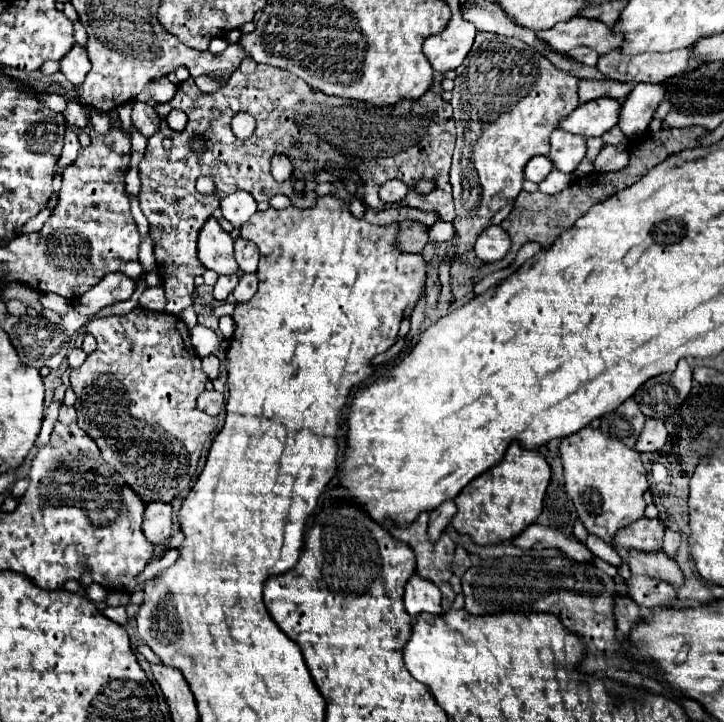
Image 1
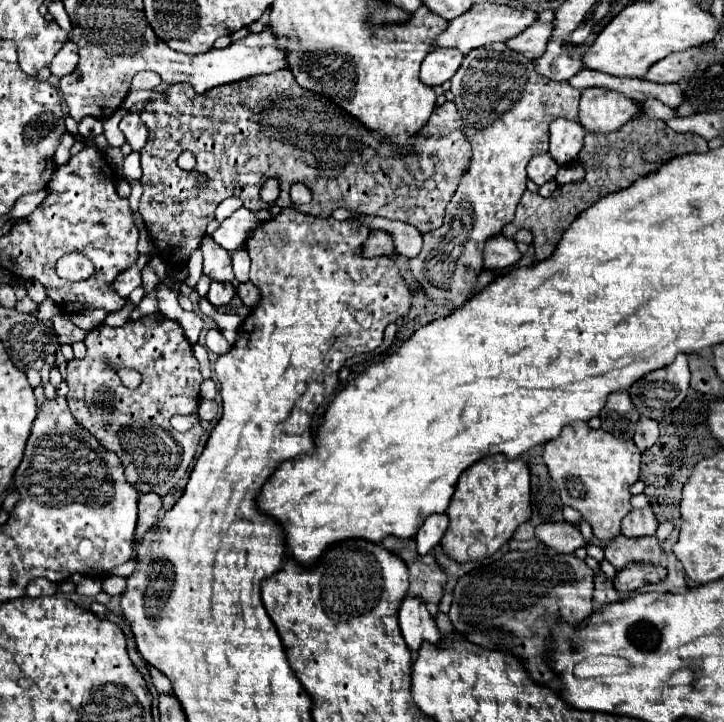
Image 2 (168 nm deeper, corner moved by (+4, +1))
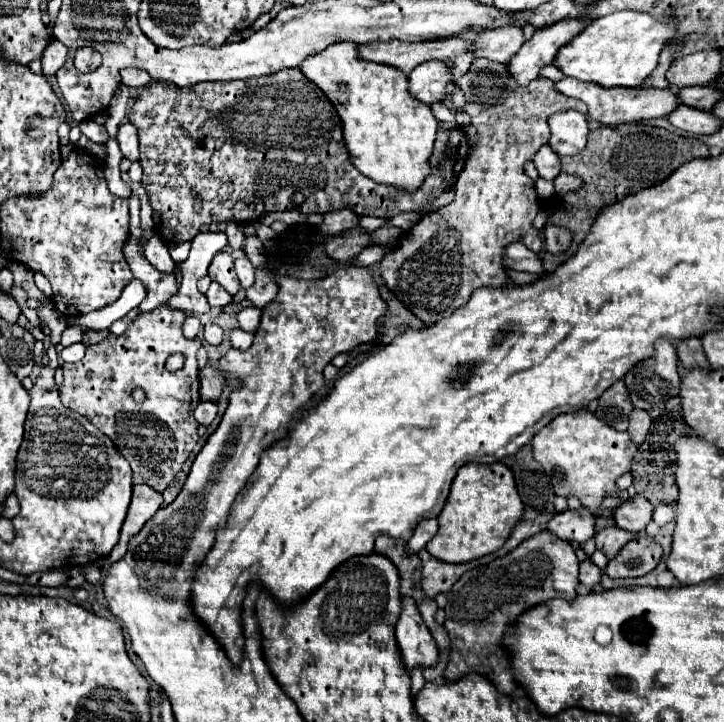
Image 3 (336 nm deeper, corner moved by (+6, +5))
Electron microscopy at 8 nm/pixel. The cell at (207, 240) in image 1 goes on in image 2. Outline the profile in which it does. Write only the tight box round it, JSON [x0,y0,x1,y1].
[201,235,233,281]

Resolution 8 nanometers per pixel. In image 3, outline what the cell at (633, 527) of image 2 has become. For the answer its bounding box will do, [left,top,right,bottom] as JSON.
[613,495,653,533]

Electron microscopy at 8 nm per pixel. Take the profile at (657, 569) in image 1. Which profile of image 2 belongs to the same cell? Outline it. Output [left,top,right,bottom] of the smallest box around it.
[605,535,665,571]

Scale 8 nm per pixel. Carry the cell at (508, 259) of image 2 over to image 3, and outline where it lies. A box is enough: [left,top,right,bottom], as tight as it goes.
[505,243,543,275]

